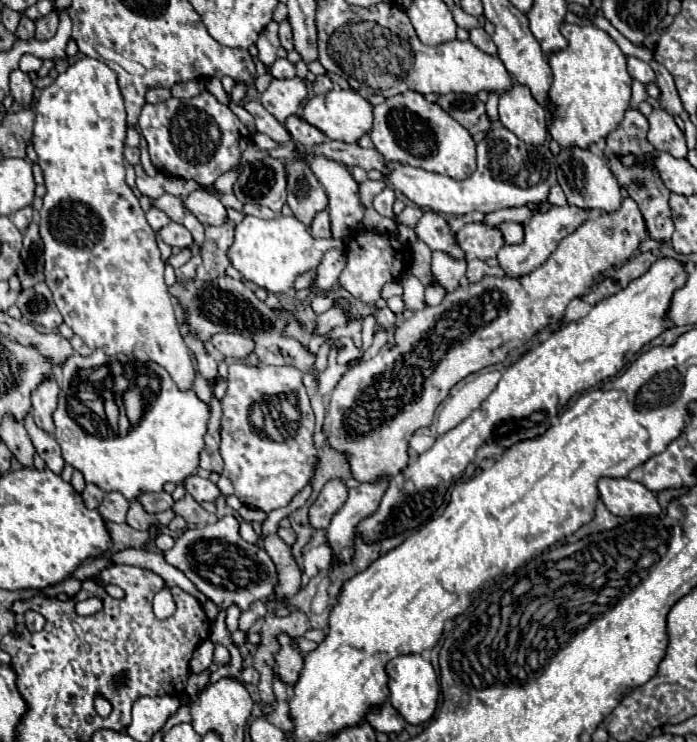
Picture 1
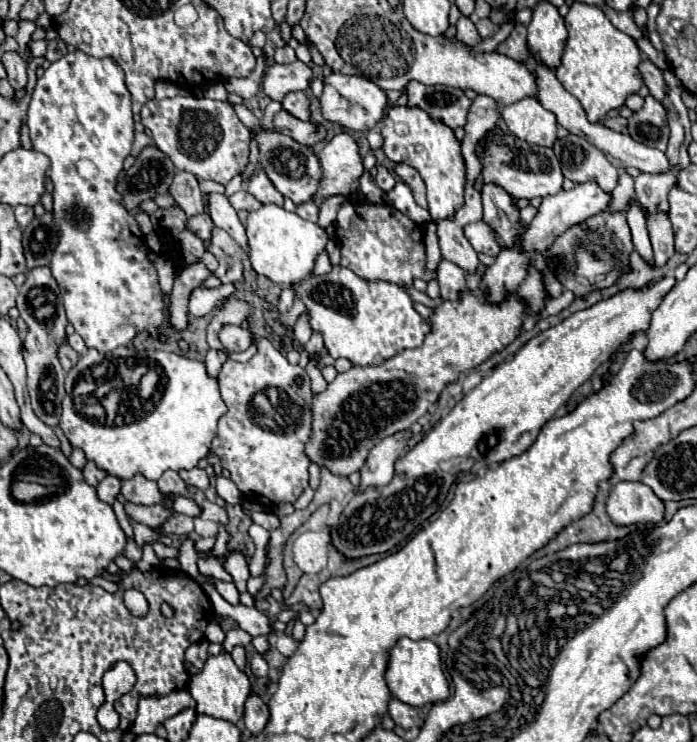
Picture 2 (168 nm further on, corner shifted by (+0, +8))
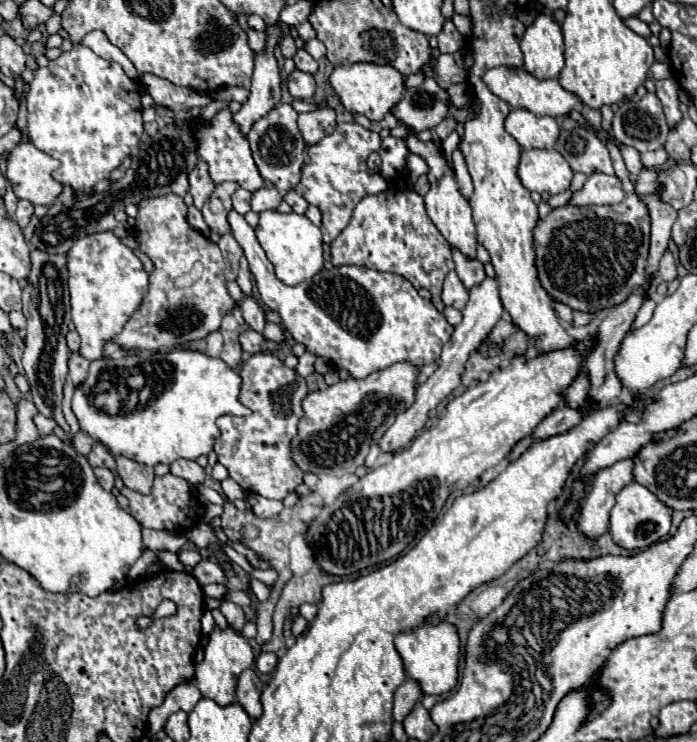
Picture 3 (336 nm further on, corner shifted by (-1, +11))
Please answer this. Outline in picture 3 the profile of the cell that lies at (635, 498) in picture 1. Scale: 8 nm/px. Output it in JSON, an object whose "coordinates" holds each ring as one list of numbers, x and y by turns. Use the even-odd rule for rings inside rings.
{"coordinates":[[630,482,616,496,616,506,612,508,610,514,610,534,612,540,624,550,644,550,650,548,652,544,658,544,662,538,666,538,670,526,672,526,670,510,642,484]]}

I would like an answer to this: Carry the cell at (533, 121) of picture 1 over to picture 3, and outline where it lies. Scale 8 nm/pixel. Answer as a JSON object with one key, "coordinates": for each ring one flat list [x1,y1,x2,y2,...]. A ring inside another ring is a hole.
{"coordinates":[[516,108,506,118,506,132,520,144,522,150,552,150,560,128,550,116,536,116,528,110]]}

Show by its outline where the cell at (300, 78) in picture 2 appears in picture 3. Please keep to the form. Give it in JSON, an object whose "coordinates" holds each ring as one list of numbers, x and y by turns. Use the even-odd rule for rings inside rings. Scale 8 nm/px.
{"coordinates":[[300,48,300,50,294,54,294,62,296,62,296,68,302,70,302,72,314,74,314,72,318,70,318,62,316,62,304,48]]}

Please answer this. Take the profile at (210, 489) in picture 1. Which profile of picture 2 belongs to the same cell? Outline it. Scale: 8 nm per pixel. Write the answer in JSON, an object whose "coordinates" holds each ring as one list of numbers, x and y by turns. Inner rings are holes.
{"coordinates":[[193,467,193,469,189,469,189,471,179,471,179,475,181,475,181,479,183,479,187,485,193,485,193,487,197,487,197,489,201,489,201,491,205,491,205,489,209,487,209,477,207,477,207,473,205,473,203,469,199,469,199,467]]}

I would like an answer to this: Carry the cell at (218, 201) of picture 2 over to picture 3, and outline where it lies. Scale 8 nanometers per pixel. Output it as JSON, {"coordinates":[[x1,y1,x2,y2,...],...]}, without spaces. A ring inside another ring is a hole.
{"coordinates":[[232,210,228,222,232,236,248,258,262,302,280,314,282,326,294,342,304,344,308,352,324,358,336,370,346,370,350,378,364,378,396,362,410,362,422,368,440,358,440,350,450,340,454,326,404,276,360,266,338,266,322,270,298,286,286,286,276,278,274,266,244,216]]}

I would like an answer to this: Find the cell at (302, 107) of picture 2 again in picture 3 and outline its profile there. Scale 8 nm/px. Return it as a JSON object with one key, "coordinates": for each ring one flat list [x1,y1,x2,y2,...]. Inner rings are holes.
{"coordinates":[[294,70,290,76,288,76,288,90,294,98,302,98,302,100,310,100,314,96,314,76,308,74,308,72,300,72,300,70]]}

